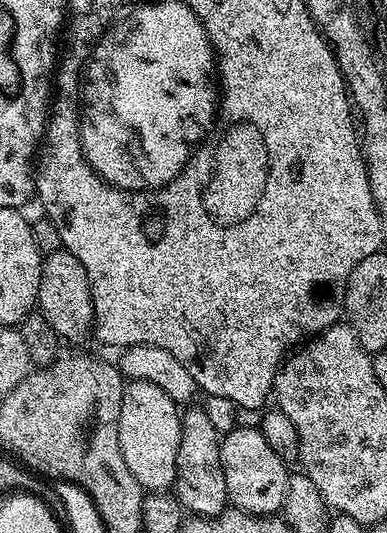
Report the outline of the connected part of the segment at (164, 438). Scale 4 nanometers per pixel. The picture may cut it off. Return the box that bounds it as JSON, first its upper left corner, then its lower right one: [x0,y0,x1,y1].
[117,380,181,492]

